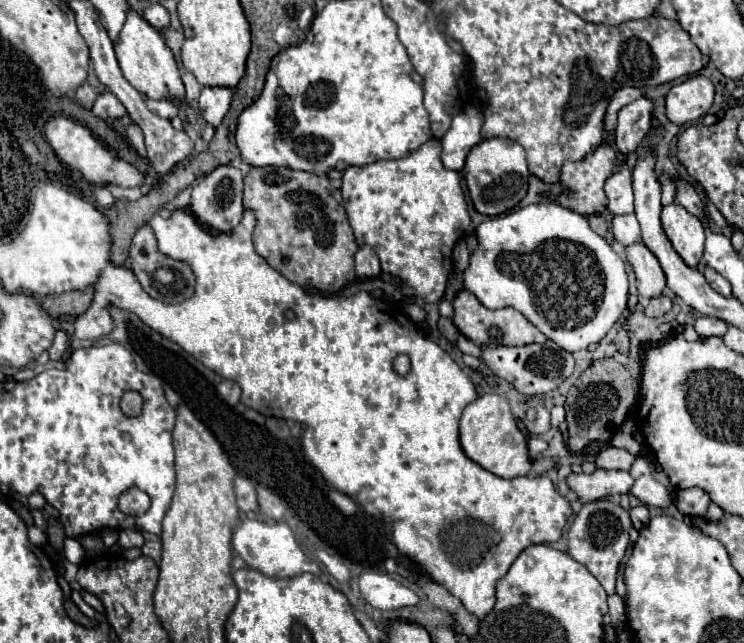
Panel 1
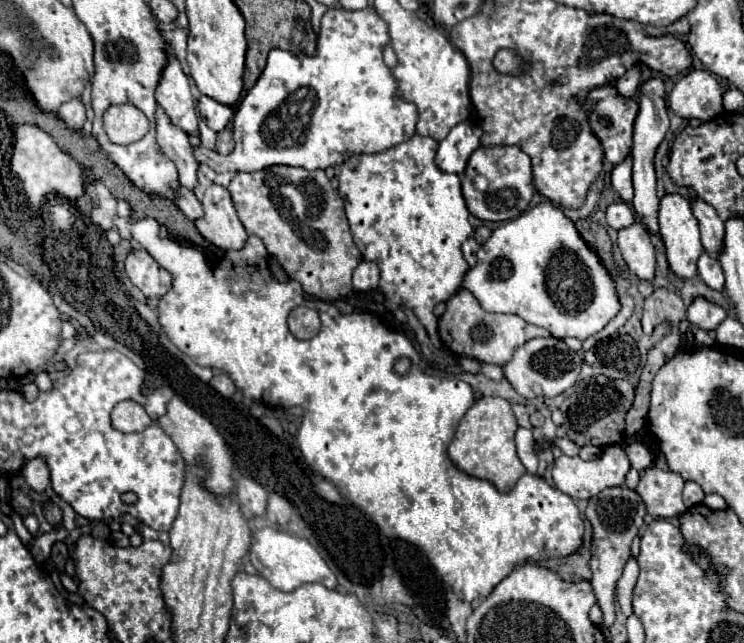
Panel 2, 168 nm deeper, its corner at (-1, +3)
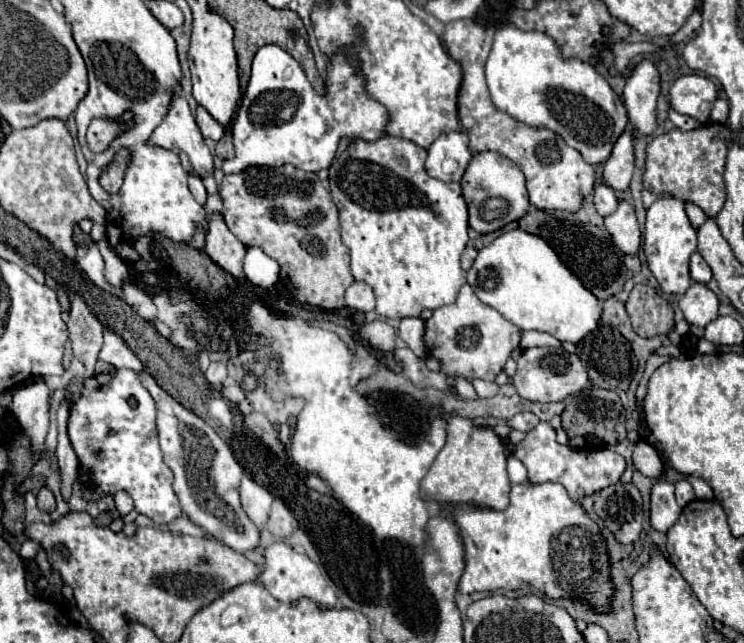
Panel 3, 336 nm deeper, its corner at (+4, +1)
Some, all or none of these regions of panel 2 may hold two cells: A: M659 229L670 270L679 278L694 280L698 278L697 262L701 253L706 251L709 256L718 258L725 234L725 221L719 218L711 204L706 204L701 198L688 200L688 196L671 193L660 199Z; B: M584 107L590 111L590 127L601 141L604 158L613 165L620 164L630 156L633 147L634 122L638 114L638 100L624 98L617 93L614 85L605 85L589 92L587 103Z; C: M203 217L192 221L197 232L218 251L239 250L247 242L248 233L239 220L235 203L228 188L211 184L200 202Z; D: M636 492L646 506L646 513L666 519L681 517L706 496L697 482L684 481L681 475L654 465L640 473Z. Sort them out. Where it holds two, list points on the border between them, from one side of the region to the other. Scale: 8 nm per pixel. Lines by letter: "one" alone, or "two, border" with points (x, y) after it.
A: two, border (690, 200), (690, 210), (697, 220), (700, 241), (705, 250)
B: one
C: one
D: two, border (685, 481), (681, 490), (681, 499), (686, 508)

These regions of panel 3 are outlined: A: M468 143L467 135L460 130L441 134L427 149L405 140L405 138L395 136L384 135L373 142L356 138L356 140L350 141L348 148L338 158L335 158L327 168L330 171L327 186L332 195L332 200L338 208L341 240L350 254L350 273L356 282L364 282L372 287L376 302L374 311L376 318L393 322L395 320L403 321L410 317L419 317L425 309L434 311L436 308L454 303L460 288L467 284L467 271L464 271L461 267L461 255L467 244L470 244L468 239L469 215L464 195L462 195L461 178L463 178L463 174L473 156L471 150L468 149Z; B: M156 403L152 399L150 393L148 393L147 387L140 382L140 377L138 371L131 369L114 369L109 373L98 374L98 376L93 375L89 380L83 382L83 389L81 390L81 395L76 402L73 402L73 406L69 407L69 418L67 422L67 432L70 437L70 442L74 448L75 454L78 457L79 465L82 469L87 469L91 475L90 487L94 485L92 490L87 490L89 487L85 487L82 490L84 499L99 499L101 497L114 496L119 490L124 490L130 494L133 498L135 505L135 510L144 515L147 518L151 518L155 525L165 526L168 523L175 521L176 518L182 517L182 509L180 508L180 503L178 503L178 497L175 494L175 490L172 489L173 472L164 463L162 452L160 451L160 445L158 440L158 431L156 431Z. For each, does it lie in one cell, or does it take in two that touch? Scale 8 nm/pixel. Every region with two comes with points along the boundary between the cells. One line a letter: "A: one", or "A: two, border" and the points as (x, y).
A: two, border (427, 149), (424, 160), (425, 170), (437, 179), (460, 183)
B: one

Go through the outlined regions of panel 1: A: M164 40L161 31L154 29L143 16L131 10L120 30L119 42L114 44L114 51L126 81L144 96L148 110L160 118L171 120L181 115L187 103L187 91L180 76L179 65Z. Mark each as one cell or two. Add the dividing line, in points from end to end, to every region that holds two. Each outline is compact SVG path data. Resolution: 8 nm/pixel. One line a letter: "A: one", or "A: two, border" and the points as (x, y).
A: two, border (145, 98), (169, 98), (181, 109)

